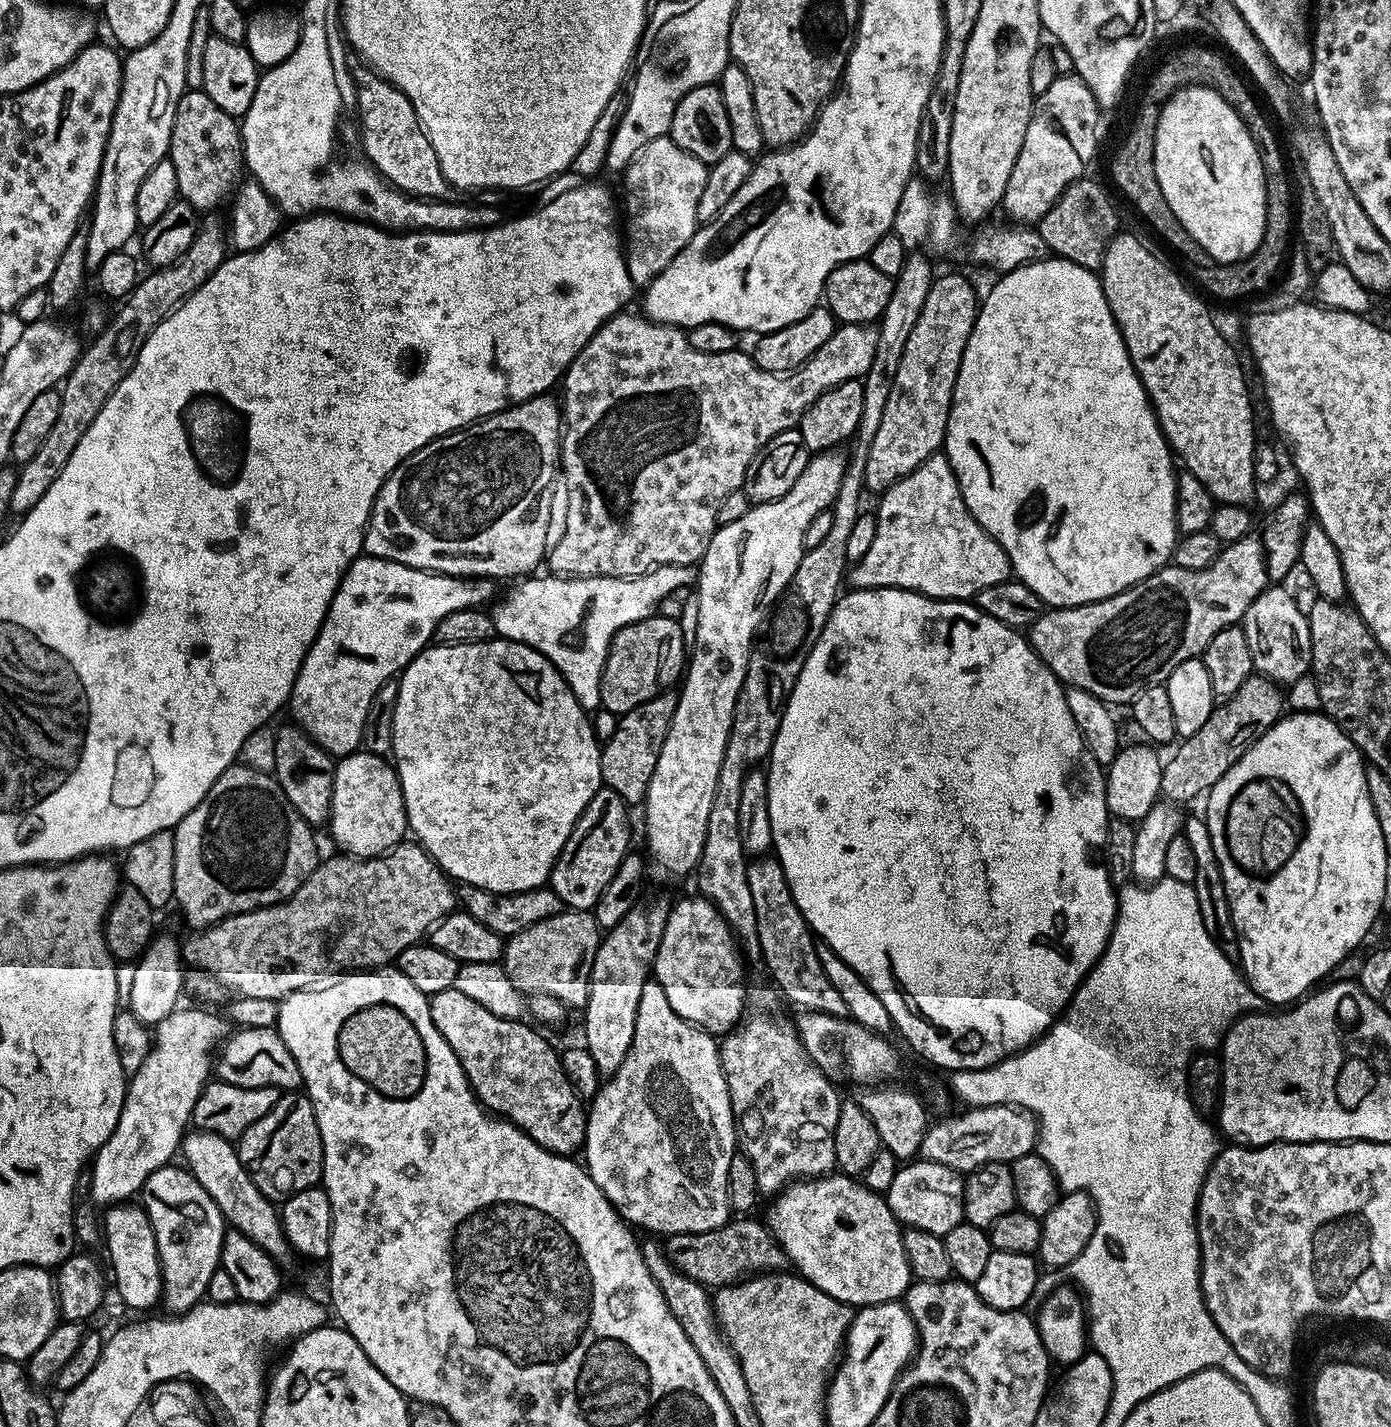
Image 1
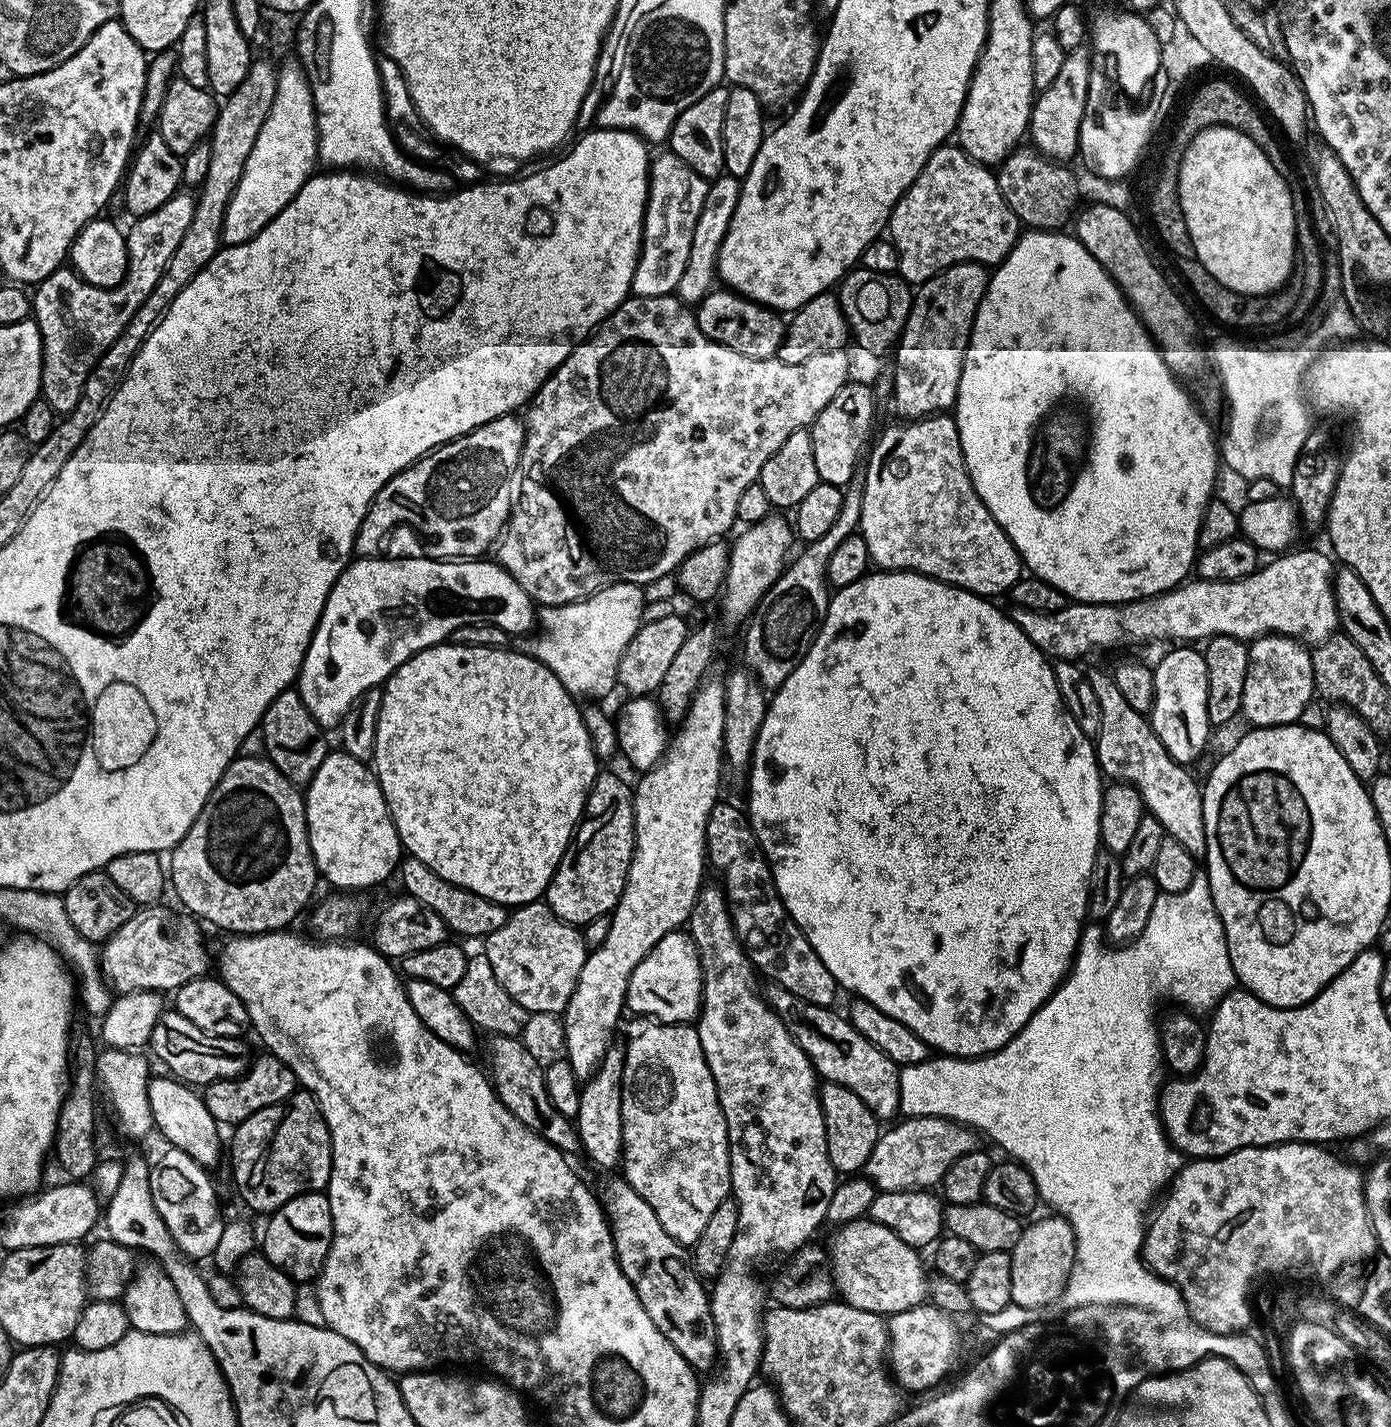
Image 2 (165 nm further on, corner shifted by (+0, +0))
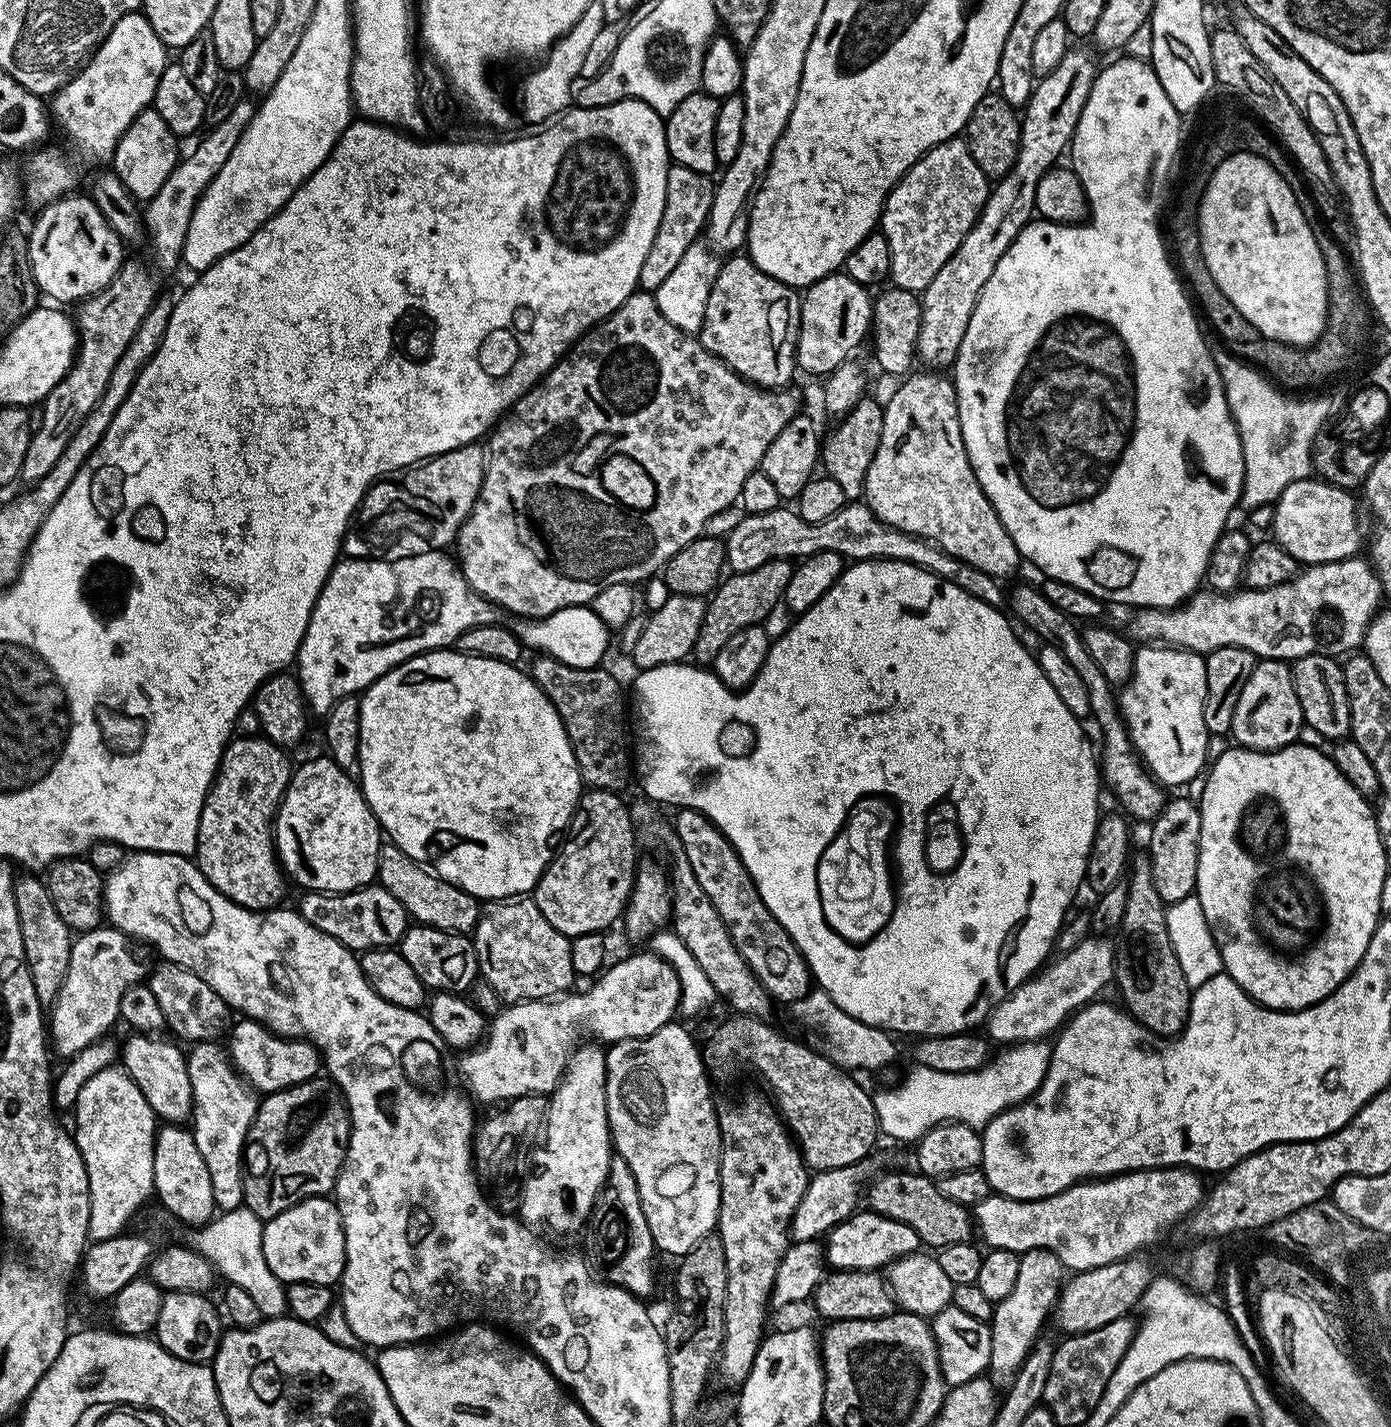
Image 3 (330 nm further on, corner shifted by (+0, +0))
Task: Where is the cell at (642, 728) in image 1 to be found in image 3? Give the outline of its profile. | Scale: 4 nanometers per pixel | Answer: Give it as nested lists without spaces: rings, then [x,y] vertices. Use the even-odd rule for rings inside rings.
[[[771,560],[762,562],[762,566],[754,566],[754,570],[732,572],[729,580],[721,579],[711,595],[707,597],[702,618],[702,630],[698,630],[698,640],[692,647],[691,659],[700,666],[711,665],[712,660],[718,658],[718,650],[722,650],[722,646],[726,646],[726,642],[730,642],[730,638],[734,638],[734,634],[738,634],[738,630],[746,630],[746,626],[751,624],[764,624],[767,616],[775,610],[776,604],[778,608],[783,601],[786,582],[790,582],[793,567],[794,564],[791,560]]]

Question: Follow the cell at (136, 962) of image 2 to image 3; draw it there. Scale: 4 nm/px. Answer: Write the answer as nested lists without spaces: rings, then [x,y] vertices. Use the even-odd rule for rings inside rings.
[[[111,926],[91,928],[90,931],[81,932],[73,939],[65,980],[50,1005],[50,1044],[55,1055],[57,1052],[58,1055],[64,1056],[63,1058],[74,1057],[95,1040],[107,1037],[111,1033],[108,1031],[118,1024],[122,994],[126,994],[130,985],[141,983],[149,975],[154,964],[151,955],[153,956],[153,953],[144,941],[134,940],[125,932],[119,932]]]

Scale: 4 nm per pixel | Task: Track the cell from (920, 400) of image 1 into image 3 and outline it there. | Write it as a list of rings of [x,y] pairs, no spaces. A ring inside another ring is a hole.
[[[1069,47],[1068,53],[1050,74],[1039,77],[1036,87],[1032,89],[1032,96],[1022,109],[1020,121],[1020,149],[1016,155],[1014,166],[1005,176],[999,177],[991,185],[988,197],[984,203],[984,210],[974,222],[974,226],[962,238],[962,246],[946,258],[946,266],[934,274],[930,286],[926,286],[920,296],[920,308],[922,309],[922,326],[918,330],[918,342],[916,354],[919,363],[924,366],[940,366],[936,364],[955,365],[958,346],[962,346],[962,337],[966,334],[966,326],[970,326],[970,314],[974,314],[974,306],[986,286],[990,282],[990,274],[994,274],[994,266],[1006,254],[1006,250],[1016,241],[1020,231],[1033,223],[1036,212],[1036,184],[1057,163],[1060,155],[1069,151],[1072,135],[1076,133],[1078,118],[1086,106],[1086,98],[1092,89],[1092,83],[1096,81],[1098,64],[1092,61],[1092,56],[1084,48]]]

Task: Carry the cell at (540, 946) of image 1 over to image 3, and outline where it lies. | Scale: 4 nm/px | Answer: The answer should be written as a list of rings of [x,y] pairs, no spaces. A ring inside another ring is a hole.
[[[509,898],[485,903],[480,913],[480,921],[474,929],[474,943],[480,963],[479,975],[496,991],[501,1001],[546,1000],[567,993],[573,987],[571,984],[574,973],[570,966],[572,941],[554,930],[554,926],[550,926],[546,918],[542,918],[542,910],[538,910],[535,899]]]

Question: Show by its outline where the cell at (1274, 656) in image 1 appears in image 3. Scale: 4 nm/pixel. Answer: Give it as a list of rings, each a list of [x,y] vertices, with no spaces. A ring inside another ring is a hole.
[[[1257,659],[1250,678],[1246,678],[1246,686],[1242,686],[1242,694],[1238,697],[1238,706],[1234,706],[1234,722],[1231,739],[1239,747],[1252,748],[1255,752],[1276,752],[1288,744],[1297,743],[1299,730],[1305,725],[1302,706],[1298,702],[1298,694],[1294,690],[1294,678],[1291,667],[1283,660]]]

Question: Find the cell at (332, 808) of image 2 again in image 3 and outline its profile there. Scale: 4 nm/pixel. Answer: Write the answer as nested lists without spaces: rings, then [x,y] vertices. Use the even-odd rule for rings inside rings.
[[[330,758],[324,760],[308,760],[304,765],[297,767],[292,773],[292,781],[280,800],[280,809],[276,811],[274,821],[274,839],[276,841],[276,859],[280,867],[284,869],[284,875],[289,881],[301,884],[301,889],[309,892],[352,892],[355,888],[367,888],[376,880],[378,870],[378,858],[380,857],[380,845],[382,843],[382,829],[376,820],[376,815],[370,810],[366,802],[364,792],[359,783],[349,773],[342,771]]]

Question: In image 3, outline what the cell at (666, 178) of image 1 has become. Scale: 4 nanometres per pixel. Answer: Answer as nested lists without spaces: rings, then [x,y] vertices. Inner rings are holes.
[[[673,163],[666,174],[666,202],[662,210],[662,222],[658,222],[658,230],[654,234],[654,242],[650,242],[650,251],[646,254],[646,262],[642,262],[642,274],[639,287],[643,291],[655,293],[662,282],[666,282],[678,262],[690,250],[690,246],[701,239],[708,223],[708,215],[714,202],[716,185],[711,175],[690,170],[690,166]]]

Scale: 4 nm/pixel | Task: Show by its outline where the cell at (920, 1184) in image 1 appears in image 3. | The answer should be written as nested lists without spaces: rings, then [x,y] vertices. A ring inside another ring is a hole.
[[[871,1210],[857,1211],[848,1219],[837,1224],[826,1236],[827,1263],[833,1269],[841,1272],[880,1270],[895,1260],[901,1260],[903,1256],[919,1253],[921,1248],[918,1234],[914,1234],[914,1230],[910,1230],[910,1226],[906,1226],[902,1222],[894,1222],[894,1218]]]

